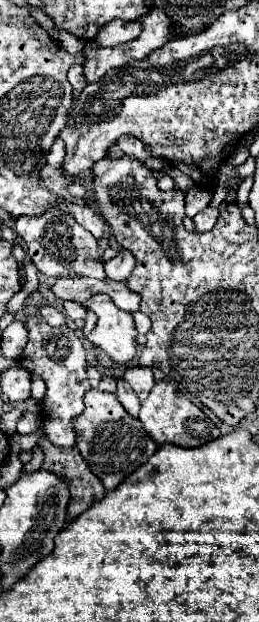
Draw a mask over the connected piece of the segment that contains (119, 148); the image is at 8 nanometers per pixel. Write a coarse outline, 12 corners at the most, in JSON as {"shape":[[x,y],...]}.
{"shape":[[123,135],[107,151],[109,159],[123,155],[145,161],[149,151],[133,137]]}

